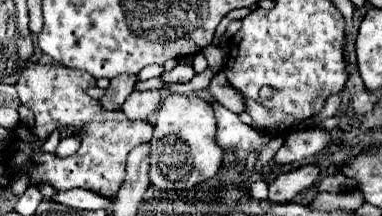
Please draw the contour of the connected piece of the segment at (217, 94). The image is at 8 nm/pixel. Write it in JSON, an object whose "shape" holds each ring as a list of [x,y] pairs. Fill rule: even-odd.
{"shape":[[[217,72],[209,84],[209,94],[213,96],[215,102],[219,102],[221,106],[225,106],[231,112],[243,112],[243,98],[233,90],[233,86],[227,82],[223,72]]]}

